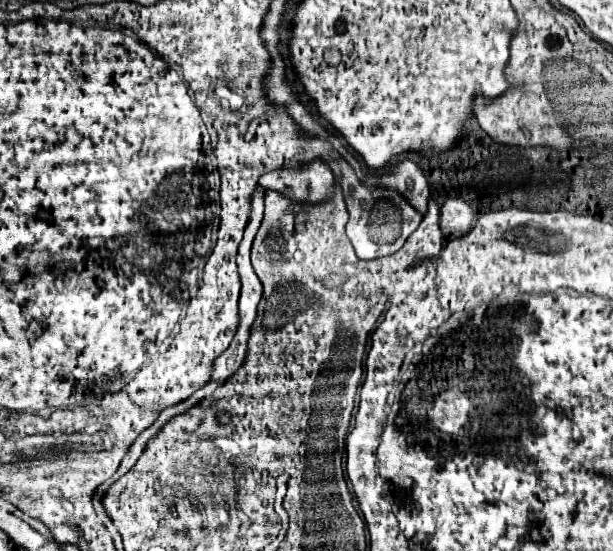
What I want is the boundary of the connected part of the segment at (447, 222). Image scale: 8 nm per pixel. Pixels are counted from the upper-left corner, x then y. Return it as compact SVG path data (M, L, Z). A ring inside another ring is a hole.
M450 197L444 201L440 211L440 229L448 237L466 233L472 227L472 221L474 221L474 211L464 199Z

